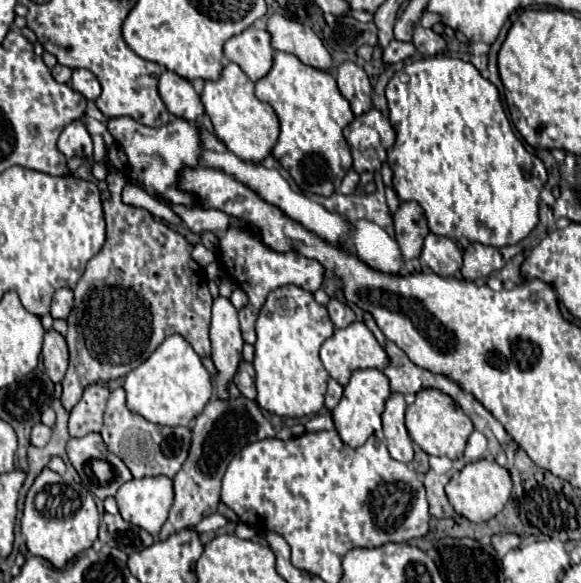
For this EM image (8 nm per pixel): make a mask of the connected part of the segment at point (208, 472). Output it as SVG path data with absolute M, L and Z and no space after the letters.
M246 397L236 399L210 399L204 407L204 411L196 417L192 427L192 443L188 457L182 465L182 469L174 477L174 505L170 509L170 517L164 523L158 539L166 539L168 535L186 529L190 525L200 523L204 517L216 513L216 507L220 503L220 481L224 477L224 471L232 457L246 447L250 441L250 435L246 429L254 429L254 441L274 437L274 429L270 421L264 417L262 409L256 401Z

